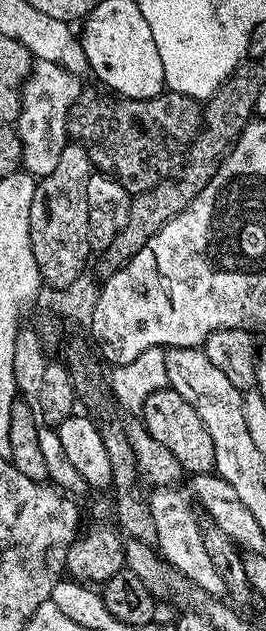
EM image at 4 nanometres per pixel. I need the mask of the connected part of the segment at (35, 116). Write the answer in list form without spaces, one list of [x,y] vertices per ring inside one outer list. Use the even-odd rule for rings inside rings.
[[[39,61],[38,64],[36,64],[36,66],[37,67],[35,69],[35,82],[33,82],[32,85],[28,87],[27,93],[25,89],[25,92],[22,94],[21,97],[21,108],[19,110],[19,116],[17,118],[17,132],[19,135],[19,143],[23,147],[23,160],[21,162],[22,168],[26,170],[26,172],[30,173],[32,177],[38,179],[40,177],[44,177],[45,175],[51,173],[53,171],[53,167],[57,167],[57,163],[59,162],[59,156],[61,155],[61,151],[63,150],[64,143],[66,142],[67,139],[67,129],[65,125],[63,127],[63,121],[62,121],[62,117],[65,116],[67,113],[67,103],[65,100],[71,101],[74,99],[75,96],[78,95],[79,85],[77,82],[75,82],[78,80],[76,79],[76,76],[74,74],[66,72],[65,69],[54,65],[53,63],[49,63],[48,61]],[[61,79],[63,81],[63,97],[65,100],[60,99],[61,97],[60,93],[55,91],[53,87],[54,83],[59,82]]]

